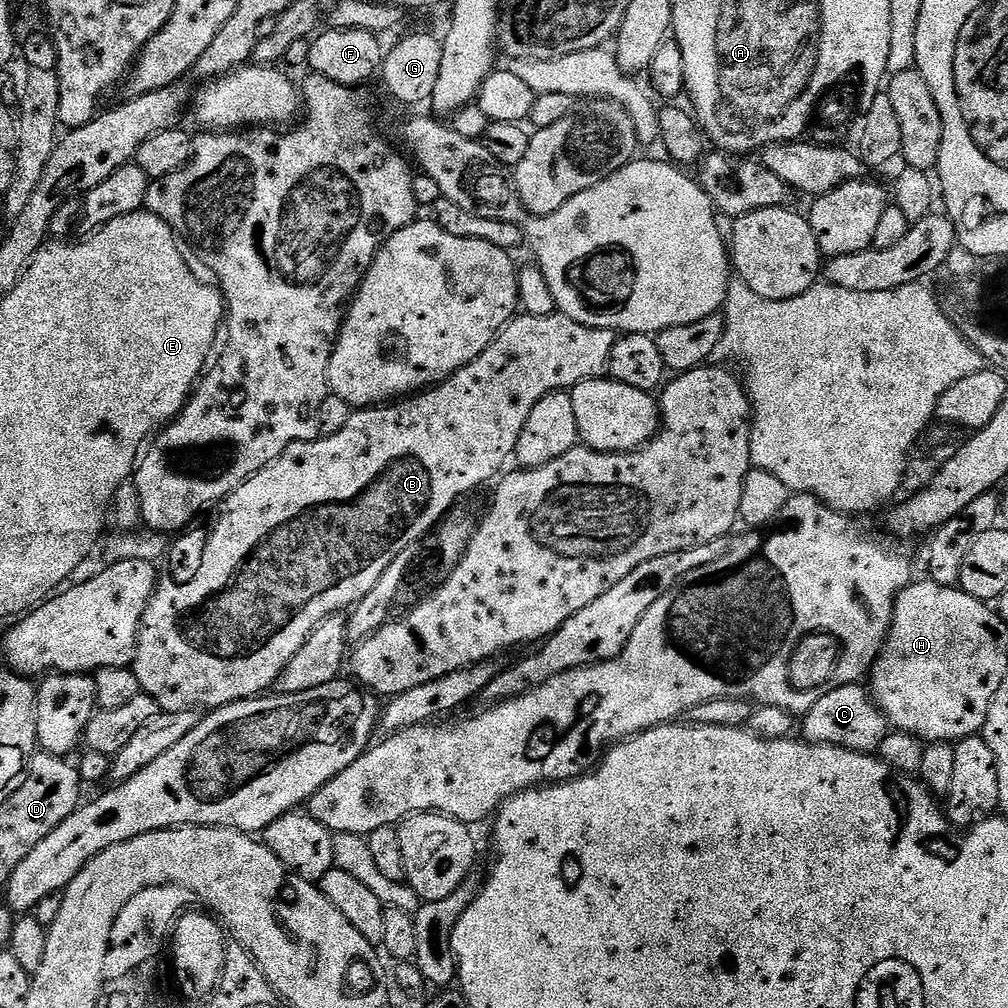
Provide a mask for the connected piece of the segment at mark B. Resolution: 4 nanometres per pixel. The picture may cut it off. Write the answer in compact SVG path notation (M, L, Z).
M520 314L504 325L500 335L485 352L474 358L474 362L460 368L447 380L442 380L411 398L404 398L387 406L353 411L350 422L346 422L346 426L342 426L338 434L320 436L314 440L300 440L290 445L274 462L255 472L249 480L242 482L242 486L235 488L225 500L215 505L211 513L213 516L205 524L197 523L181 531L173 539L177 540L168 552L168 569L165 572L163 569L162 575L157 579L154 594L144 611L144 623L136 643L136 656L130 665L140 683L141 693L154 698L161 712L177 712L187 708L215 710L267 693L290 662L290 658L294 658L294 654L302 650L312 631L326 617L343 613L362 598L366 598L374 582L382 578L386 566L390 566L390 562L394 562L394 558L398 558L402 550L412 548L419 536L426 535L432 527L433 531L451 513L448 511L455 506L456 500L462 499L467 492L482 487L487 480L495 481L505 471L504 463L513 459L518 446L518 434L522 434L522 426L526 426L526 418L530 418L530 410L534 410L539 400L546 398L546 394L551 392L571 390L584 380L600 378L607 373L612 347L617 339L617 333L611 332L609 328L588 328L582 322L574 322L574 318L563 314Z

